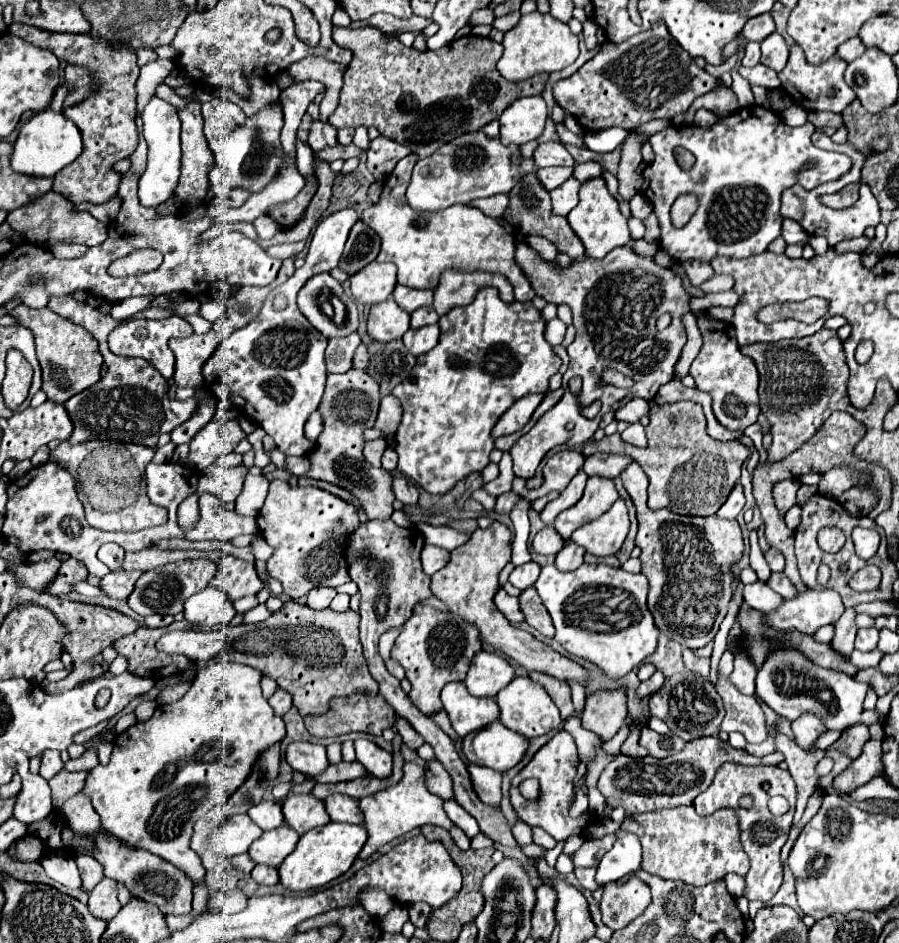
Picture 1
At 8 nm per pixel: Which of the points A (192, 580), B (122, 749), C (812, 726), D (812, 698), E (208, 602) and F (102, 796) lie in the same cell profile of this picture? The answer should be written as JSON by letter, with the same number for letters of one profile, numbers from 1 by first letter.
{"A":1,"B":2,"C":3,"D":4,"E":5,"F":2}

